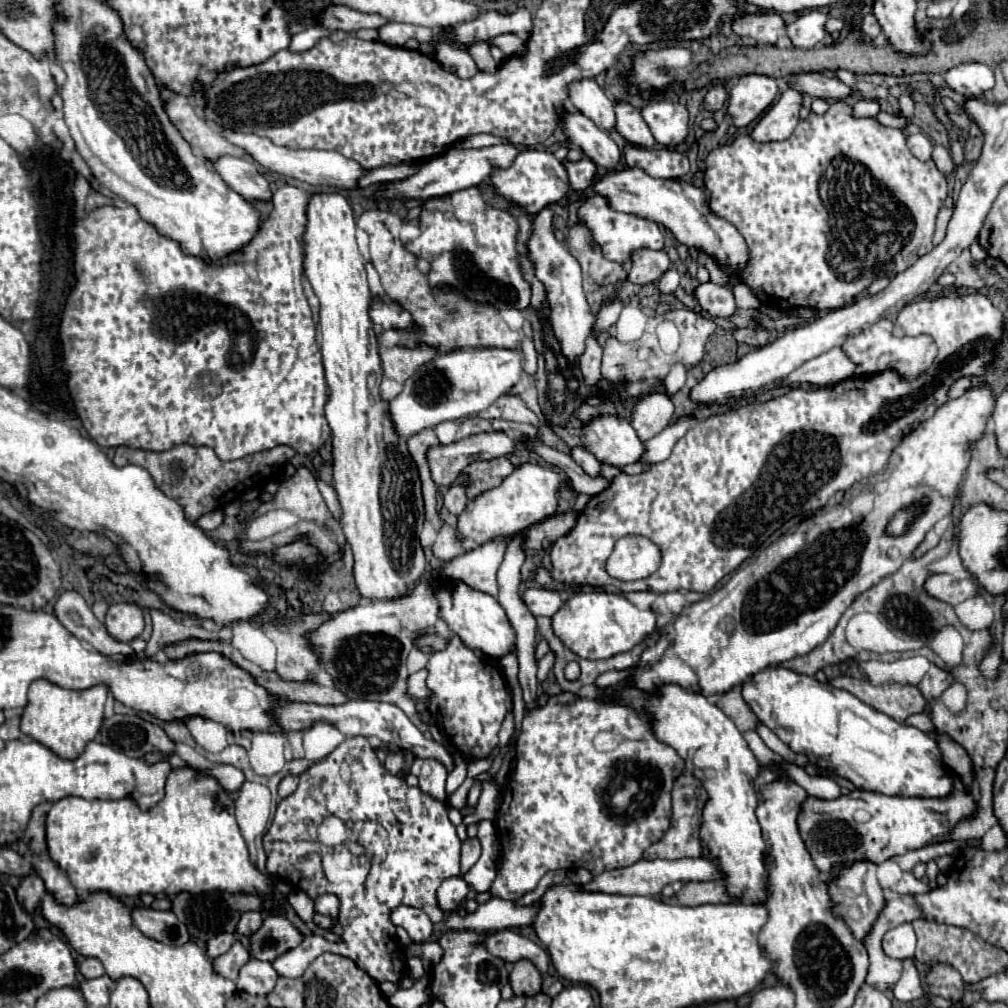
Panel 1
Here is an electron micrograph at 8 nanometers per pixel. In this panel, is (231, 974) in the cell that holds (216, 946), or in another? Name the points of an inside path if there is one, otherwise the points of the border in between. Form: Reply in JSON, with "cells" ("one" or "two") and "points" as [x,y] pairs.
{"cells":"two","points":[[212,959],[216,958],[216,956],[224,955],[224,952],[228,952],[228,950],[232,947],[232,944],[235,944],[235,941]]}

